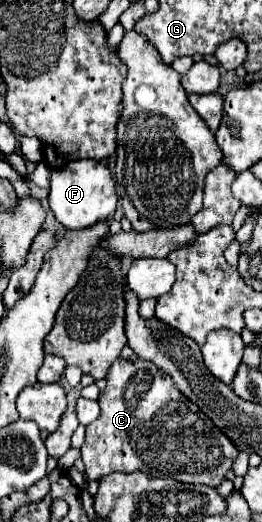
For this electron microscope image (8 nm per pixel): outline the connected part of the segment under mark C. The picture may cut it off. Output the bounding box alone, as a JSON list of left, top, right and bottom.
[81,359,237,487]

